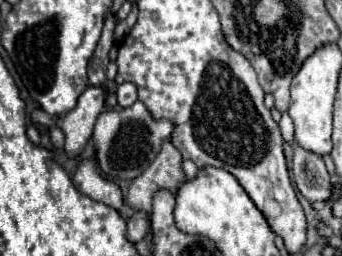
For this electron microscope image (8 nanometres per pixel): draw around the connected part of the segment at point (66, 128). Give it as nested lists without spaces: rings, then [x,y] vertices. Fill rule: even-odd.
[[[87,86],[85,92],[79,96],[73,110],[69,110],[63,116],[54,117],[42,109],[36,109],[31,114],[32,122],[50,127],[57,125],[65,132],[65,152],[69,156],[79,154],[89,136],[93,134],[93,124],[97,122],[97,116],[103,110],[105,94],[101,86]]]

